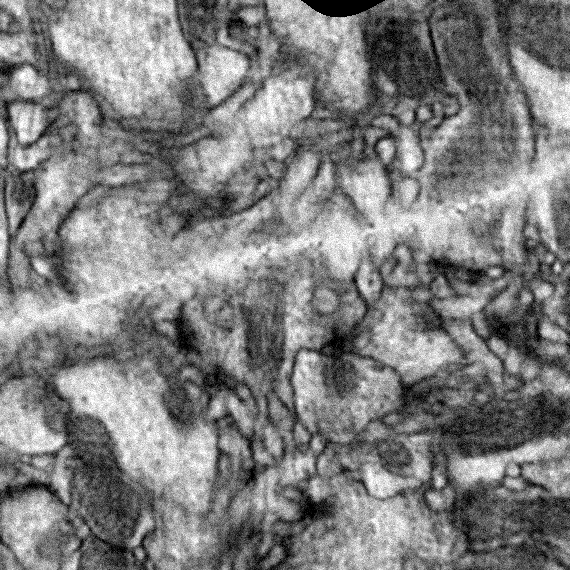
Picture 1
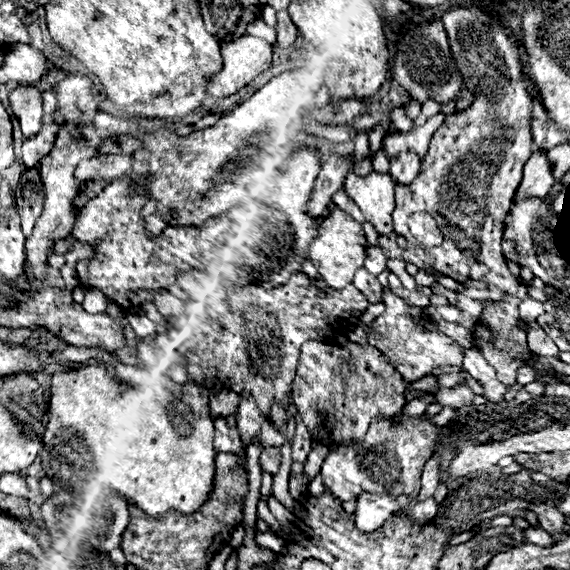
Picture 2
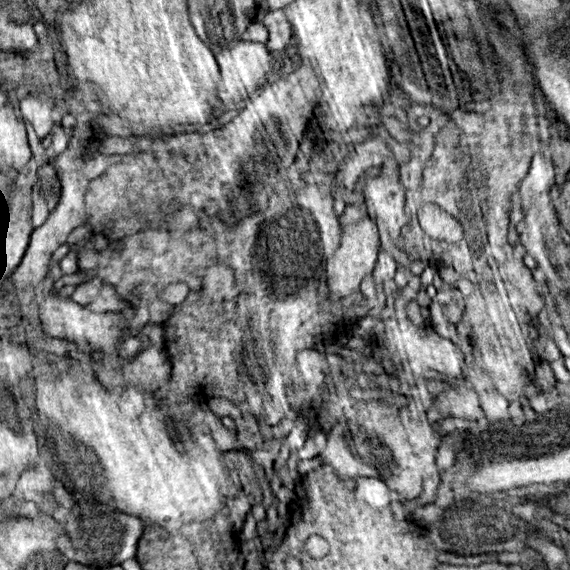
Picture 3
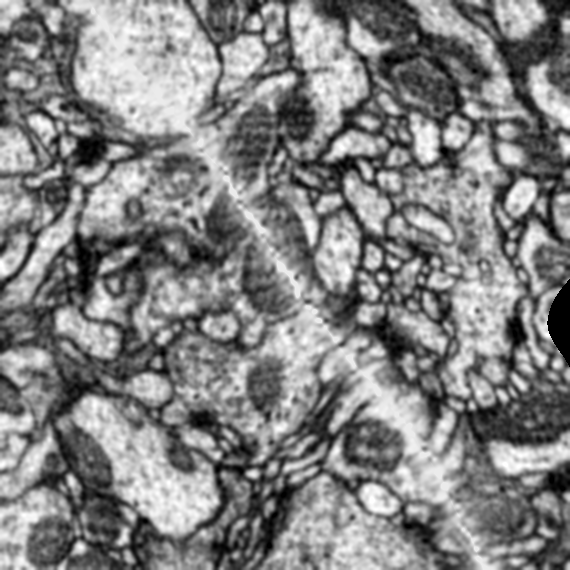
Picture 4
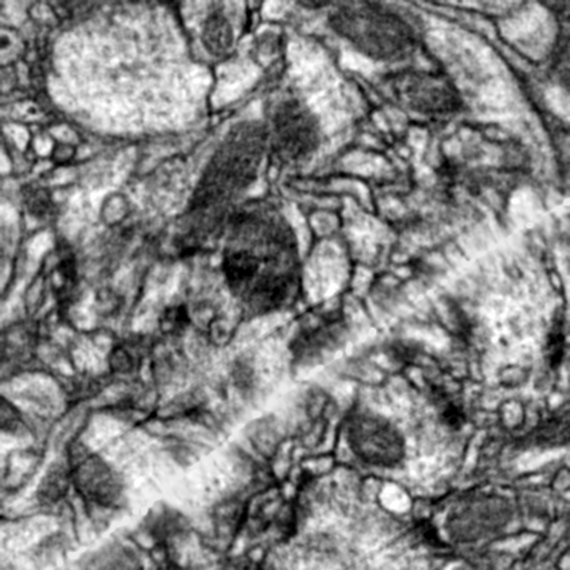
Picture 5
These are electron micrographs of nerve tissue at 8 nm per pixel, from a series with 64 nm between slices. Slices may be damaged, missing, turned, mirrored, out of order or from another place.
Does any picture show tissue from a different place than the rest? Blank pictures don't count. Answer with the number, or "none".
none

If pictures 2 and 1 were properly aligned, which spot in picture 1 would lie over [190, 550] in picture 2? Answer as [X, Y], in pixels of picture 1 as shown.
[200, 557]

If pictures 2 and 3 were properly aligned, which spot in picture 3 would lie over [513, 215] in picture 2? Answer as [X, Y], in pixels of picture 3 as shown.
[521, 203]

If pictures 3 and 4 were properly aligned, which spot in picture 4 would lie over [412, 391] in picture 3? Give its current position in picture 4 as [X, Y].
[411, 372]

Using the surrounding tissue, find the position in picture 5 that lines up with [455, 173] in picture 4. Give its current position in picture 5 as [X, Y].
[454, 181]

